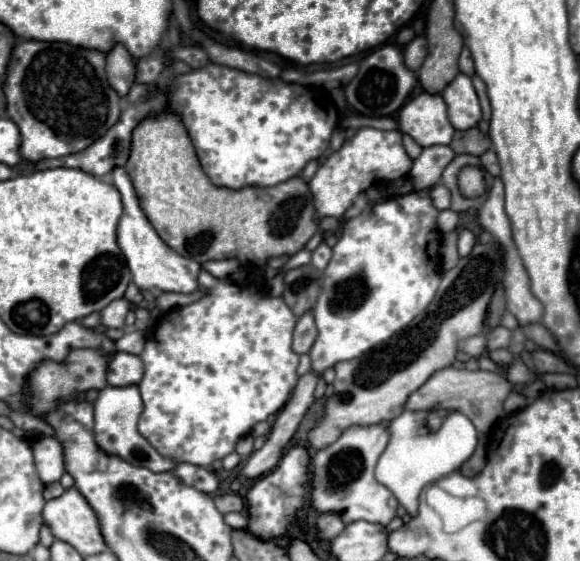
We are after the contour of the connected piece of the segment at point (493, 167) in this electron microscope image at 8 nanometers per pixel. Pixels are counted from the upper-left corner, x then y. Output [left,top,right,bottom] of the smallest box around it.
[479,149,499,177]

